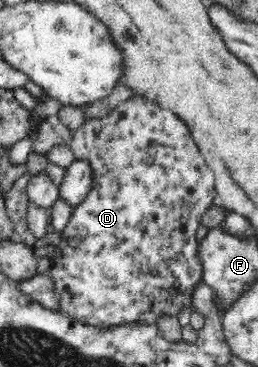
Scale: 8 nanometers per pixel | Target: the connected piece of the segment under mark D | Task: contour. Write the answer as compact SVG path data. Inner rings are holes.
M133 93L128 99L116 103L110 111L100 117L85 118L78 127L72 129L69 147L76 160L86 160L90 164L90 189L86 199L82 200L70 214L66 227L61 231L62 241L51 248L48 254L50 267L46 271L54 284L54 294L60 312L71 315L75 320L87 326L111 328L112 326L156 326L160 318L166 316L178 318L181 311L196 312L195 293L205 283L203 280L204 264L201 258L201 241L198 241L198 229L202 225L202 215L216 199L216 181L214 171L208 161L202 157L200 146L196 144L191 129L174 110L162 107L156 99L148 99L141 93Z

